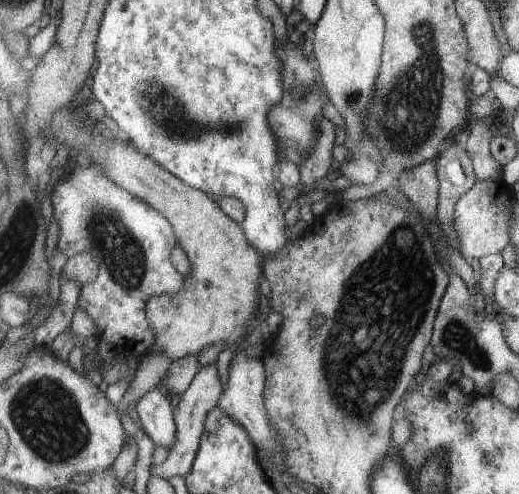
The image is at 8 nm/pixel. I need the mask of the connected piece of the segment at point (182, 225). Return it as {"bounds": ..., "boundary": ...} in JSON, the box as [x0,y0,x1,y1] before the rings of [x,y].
{"bounds":[45,104,264,361],"boundary":[[[68,104],[64,109],[61,109],[53,118],[53,121],[49,125],[49,128],[45,131],[46,139],[52,136],[57,140],[58,147],[65,146],[68,150],[76,150],[80,152],[81,150],[86,150],[88,155],[91,158],[92,163],[100,163],[107,172],[107,175],[114,181],[117,182],[120,186],[123,186],[126,190],[129,190],[132,194],[138,195],[141,199],[144,199],[146,202],[149,202],[154,208],[157,208],[172,224],[174,230],[177,234],[179,244],[184,247],[184,250],[189,256],[191,267],[193,271],[188,277],[184,277],[183,288],[175,295],[167,296],[166,294],[154,295],[149,301],[147,306],[147,315],[150,321],[150,324],[154,327],[154,330],[157,332],[157,340],[155,345],[151,349],[150,353],[155,353],[158,351],[164,351],[173,361],[178,358],[178,338],[182,342],[182,348],[180,348],[180,356],[186,355],[198,355],[204,347],[213,345],[214,343],[223,342],[227,347],[232,346],[233,344],[240,344],[246,335],[249,334],[252,327],[255,325],[255,321],[258,315],[258,290],[256,286],[259,285],[260,276],[264,275],[264,268],[262,268],[261,256],[259,250],[252,246],[252,243],[246,238],[245,230],[240,228],[241,223],[236,222],[233,218],[230,218],[230,215],[225,213],[225,210],[222,210],[222,207],[215,201],[215,198],[208,195],[207,192],[197,189],[192,185],[187,185],[181,178],[178,178],[175,174],[172,174],[168,169],[165,169],[163,166],[160,166],[153,158],[150,158],[148,155],[141,153],[137,147],[132,144],[125,135],[121,132],[110,132],[108,128],[103,130],[97,135],[92,132],[95,122],[92,126],[78,126],[78,120],[81,118],[76,118],[72,115],[76,105]]]}

